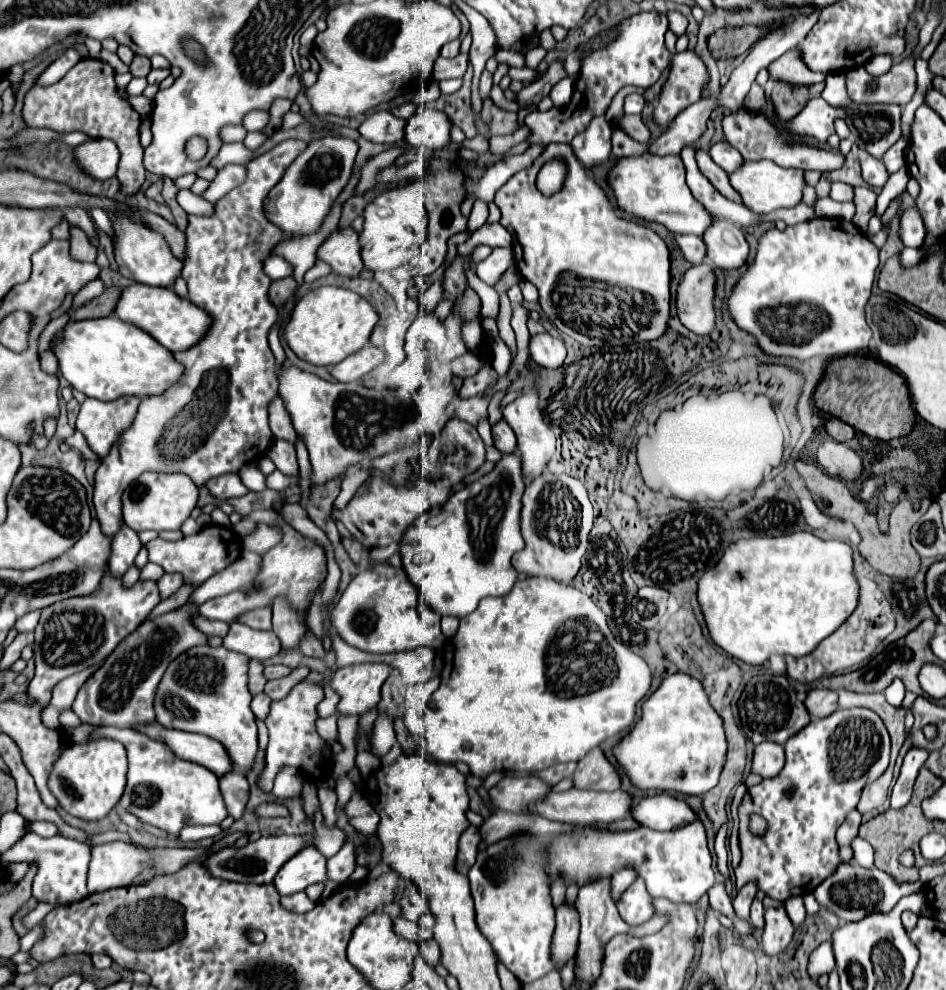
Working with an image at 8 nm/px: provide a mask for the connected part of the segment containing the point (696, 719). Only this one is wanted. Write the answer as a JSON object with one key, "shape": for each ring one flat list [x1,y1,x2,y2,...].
{"shape":[[676,672,666,676,666,680,662,680,662,684,642,704,640,720,618,744,614,744,612,754,638,790,662,790,702,796,702,792,708,792,720,780,722,764,726,762,726,734,722,728,722,718,706,700,702,684,688,674]]}

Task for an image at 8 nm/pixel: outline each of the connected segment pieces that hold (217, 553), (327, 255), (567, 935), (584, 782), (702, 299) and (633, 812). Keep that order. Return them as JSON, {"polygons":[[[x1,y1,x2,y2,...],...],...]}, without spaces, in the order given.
{"polygons":[[[212,524,210,528,202,528,200,532,192,536,184,536,176,542,166,542,162,538,156,538,148,542,148,554,150,554,150,562,162,566,164,572,180,572,186,584,200,586,204,580,222,572,228,564,239,558,240,538,232,530]],[[340,228,338,232,330,234,318,252,326,264,330,264,334,274,358,278,364,264,358,256,358,234,352,228]],[[562,904,560,908,556,908,556,930,550,948,550,958,556,970,562,970,562,966,574,956,576,946,578,946,578,912,574,912,574,906]],[[592,748,578,762,572,780,574,780,574,788,586,788,598,792,614,792,620,788,620,776,606,760,600,748]],[[692,266,684,272,678,292,676,292,676,310,680,322,694,334,706,336,714,328,714,272,712,266]],[[656,794,638,800,630,808,630,816,640,826,660,830,660,832,674,830,680,828,682,824,690,824,690,820,696,820,696,814,686,802,668,794]]]}

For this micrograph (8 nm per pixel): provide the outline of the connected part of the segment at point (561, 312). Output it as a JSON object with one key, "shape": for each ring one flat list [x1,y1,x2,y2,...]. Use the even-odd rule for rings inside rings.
{"shape":[[548,144,548,148,534,160,534,164,532,164,530,168,526,168,526,170,522,170,522,172,514,174,514,176,496,192,496,206,498,206,500,212,502,212,500,224,502,224,510,234,516,234,516,240,518,240,518,244,522,246,522,262,518,264,520,274,522,274,528,282,532,282,532,284,538,288,538,292,540,292,540,306,542,306,542,310,546,312,546,316,554,322,554,326,556,326,560,332,568,334,570,338,574,338,574,340,580,342,582,346,592,346,592,344,594,344,594,346,602,346,604,342,606,342,606,344,612,344,612,346,618,346,618,344,622,346,622,344,630,344,630,342,648,342,648,340,660,338,660,336,666,332,666,324,668,324,668,302,670,302,670,278,672,278,672,276,670,276,670,252,668,252,664,240,662,240,656,232,652,232,650,228,632,224,632,222,628,222,628,220,624,220,624,218,620,218,620,216,616,214,616,208,614,208,614,204,606,198,604,190,594,182,594,178,584,170,584,166,578,164,576,156,572,156,570,144],[554,158,562,158,562,160,566,162,568,174,566,174,566,180,564,180,564,188,562,188,560,192,556,192,556,194,552,194,552,196,544,196,544,194,536,188,536,176,538,176,538,172,540,172,540,168,544,166,544,162,554,160],[582,280,598,280,598,282,602,282,602,284,620,286,622,292,620,292,618,298,620,298,622,302,596,302,596,292,594,292,594,290,584,290,584,288,582,288]]}

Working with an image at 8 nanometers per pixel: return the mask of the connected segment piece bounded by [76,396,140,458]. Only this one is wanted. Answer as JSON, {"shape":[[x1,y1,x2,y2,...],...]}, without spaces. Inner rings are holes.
{"shape":[[120,396,112,402,100,402,96,398,86,398,80,406,80,414,76,420,76,430,80,430,86,440,88,446,102,458,106,456,106,452,110,450,110,444,114,444,114,440,118,440,118,432,122,432,122,428,126,428,126,424,130,424,130,420,134,420,134,412,138,410,138,396]]}

